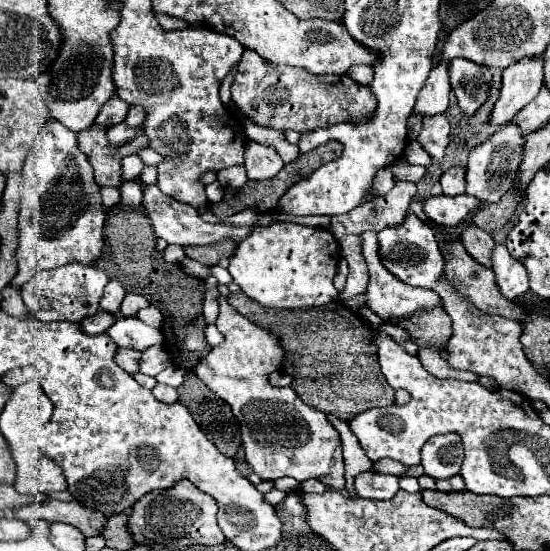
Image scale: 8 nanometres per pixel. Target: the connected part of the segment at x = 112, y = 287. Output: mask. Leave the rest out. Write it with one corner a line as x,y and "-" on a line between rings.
110,281
104,287
104,295
100,299
100,309
108,311
108,313
120,313
120,303
122,303
124,295
126,295
124,287
118,281

